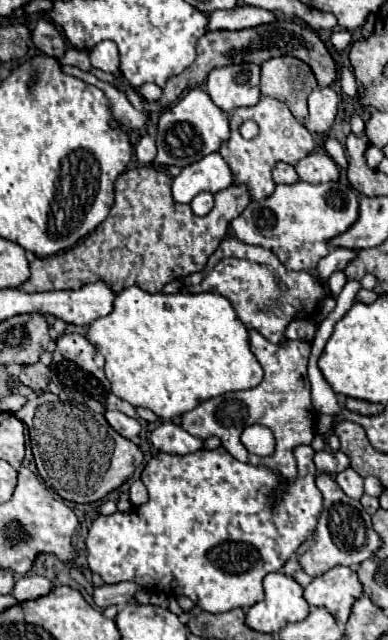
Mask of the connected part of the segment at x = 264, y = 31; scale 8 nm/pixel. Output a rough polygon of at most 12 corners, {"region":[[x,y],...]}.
{"region":[[271,22],[207,32],[197,60],[163,86],[161,106],[201,86],[213,68],[273,56],[307,62],[319,86],[335,62],[309,28]]}

